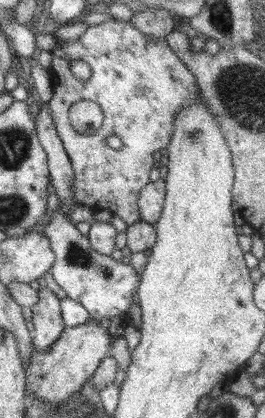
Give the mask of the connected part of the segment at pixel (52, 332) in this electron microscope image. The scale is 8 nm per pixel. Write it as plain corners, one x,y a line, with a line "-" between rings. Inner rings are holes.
44,283
38,290
39,300
31,308
34,324
33,344
40,354
48,354
50,346
65,329
60,300

